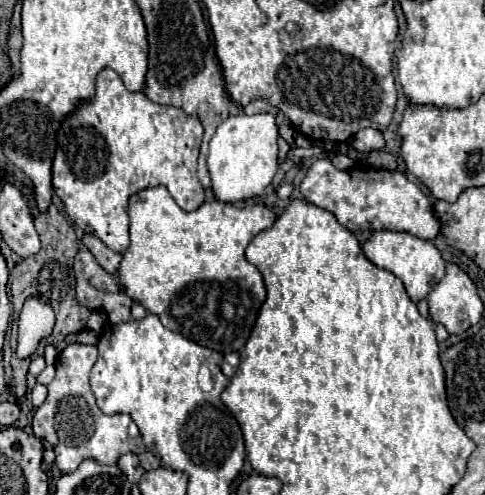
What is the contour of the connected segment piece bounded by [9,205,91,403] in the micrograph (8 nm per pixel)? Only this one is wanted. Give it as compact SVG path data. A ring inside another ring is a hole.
M51 205L45 213L39 213L35 217L35 229L39 233L41 239L41 249L39 253L19 261L13 271L11 271L11 299L13 299L13 321L11 324L10 346L13 350L11 359L11 367L13 369L13 380L9 385L11 395L15 397L17 403L21 403L21 399L27 393L27 374L31 359L19 359L15 354L18 336L18 318L22 311L25 299L27 297L37 297L45 303L49 303L55 311L57 323L55 323L55 331L49 337L49 343L61 343L69 333L79 333L85 329L87 325L87 317L89 317L89 309L81 307L75 299L75 275L73 275L73 257L77 255L77 235L73 231L73 227L69 225L67 217L63 213L59 213L59 209L55 205Z

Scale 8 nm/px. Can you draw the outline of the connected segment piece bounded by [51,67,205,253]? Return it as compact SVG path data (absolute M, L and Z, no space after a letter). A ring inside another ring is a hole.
M103 69L95 81L95 97L77 105L77 109L61 123L57 131L55 159L51 167L51 183L55 195L63 201L67 217L85 233L99 237L109 249L123 253L129 245L129 217L127 197L141 189L165 185L177 205L185 211L197 209L205 195L197 179L197 155L203 139L203 125L199 119L187 115L177 107L151 103L145 93L131 93L125 89L121 77L113 69Z

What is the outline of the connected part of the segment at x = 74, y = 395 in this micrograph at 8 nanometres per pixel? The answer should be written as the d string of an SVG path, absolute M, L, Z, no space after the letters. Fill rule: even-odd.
M67 345L59 355L57 375L49 385L49 395L33 415L33 433L53 445L55 465L61 473L73 473L85 459L93 459L99 465L117 465L121 455L139 455L145 451L141 433L129 415L105 415L99 411L89 389L89 373L95 361L95 345Z

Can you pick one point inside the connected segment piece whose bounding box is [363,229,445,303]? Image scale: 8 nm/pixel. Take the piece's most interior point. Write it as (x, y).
(418, 263)

